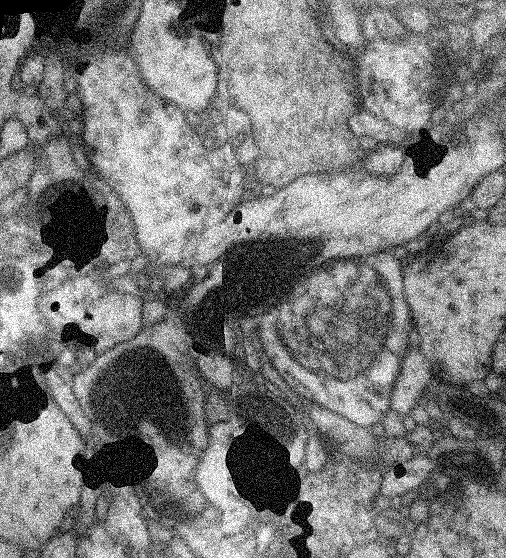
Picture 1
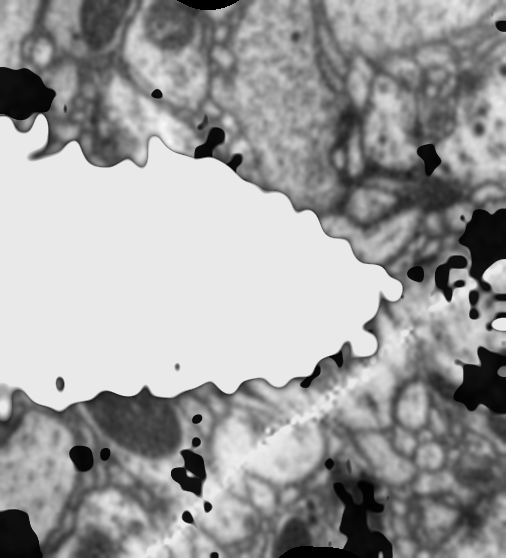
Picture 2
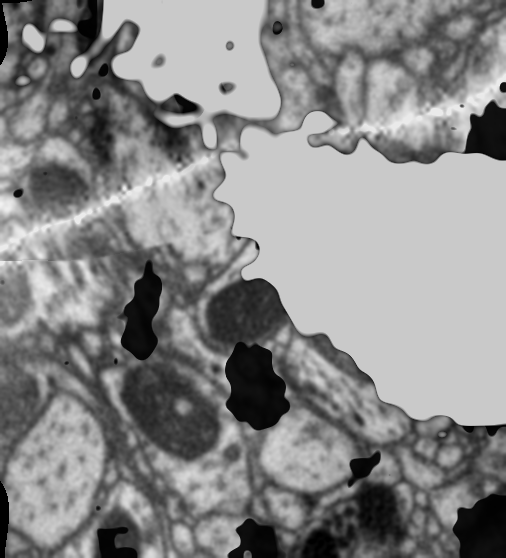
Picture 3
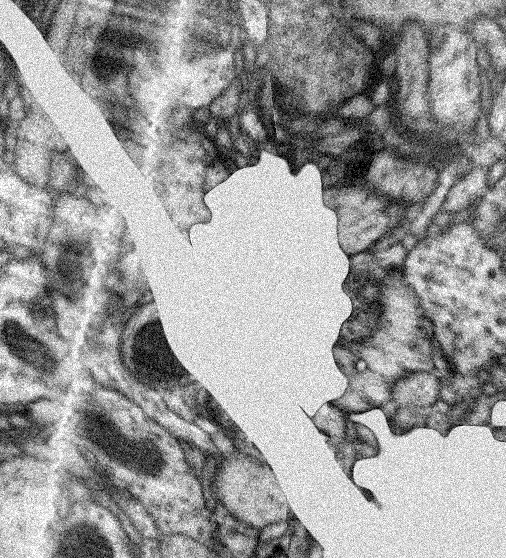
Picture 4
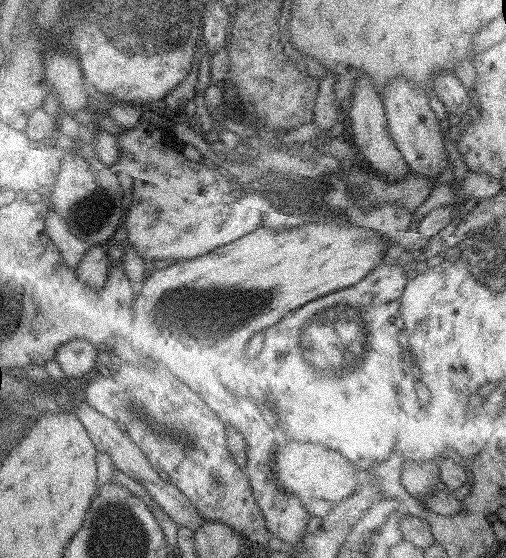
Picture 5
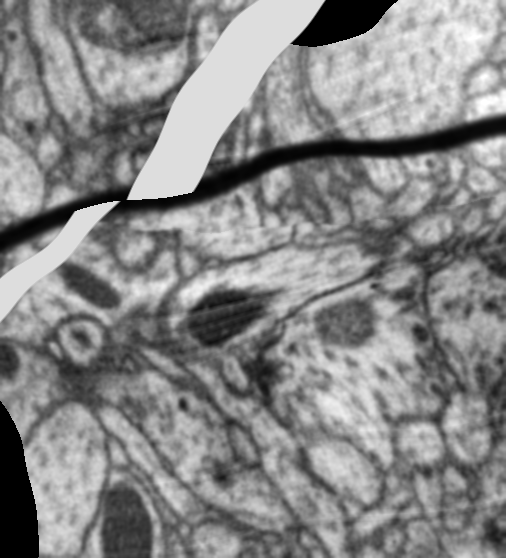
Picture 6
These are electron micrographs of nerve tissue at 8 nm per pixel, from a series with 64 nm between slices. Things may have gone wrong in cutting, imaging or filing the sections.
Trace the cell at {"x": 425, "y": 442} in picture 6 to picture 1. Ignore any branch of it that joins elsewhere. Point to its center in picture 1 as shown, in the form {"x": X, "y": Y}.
{"x": 415, "y": 373}

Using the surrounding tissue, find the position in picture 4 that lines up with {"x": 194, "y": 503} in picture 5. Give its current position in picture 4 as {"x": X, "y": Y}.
{"x": 157, "y": 516}

